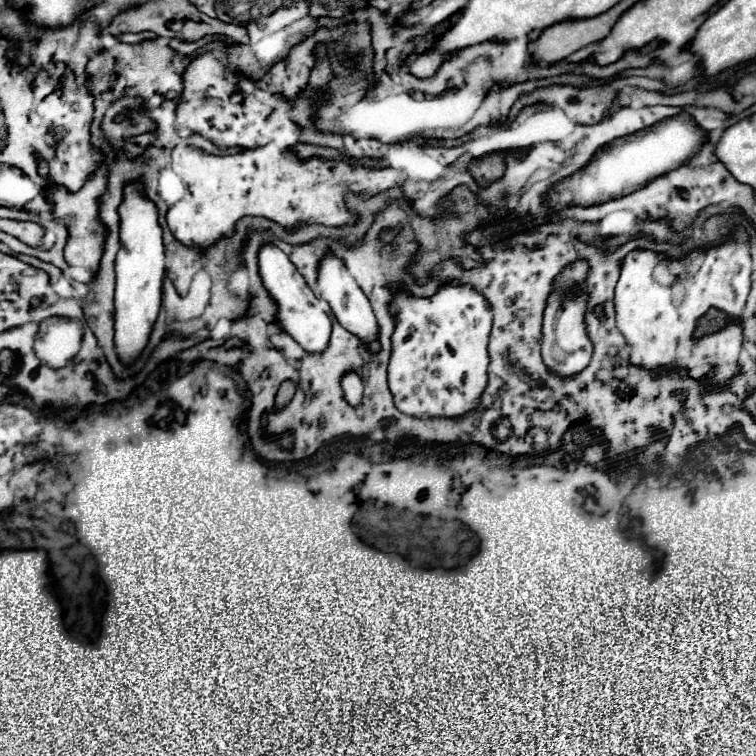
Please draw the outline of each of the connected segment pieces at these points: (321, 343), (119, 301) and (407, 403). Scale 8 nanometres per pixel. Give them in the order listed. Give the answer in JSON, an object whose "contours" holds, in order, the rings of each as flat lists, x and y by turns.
{"contours":[[[265,243,261,245,257,259,263,287,277,303,277,323,281,325,281,329,285,329,309,353,319,353,321,349,325,349,331,333,331,319,323,311,319,299,313,295,301,273,297,273,295,265,291,265,289,257,277,245]],[[141,179,125,183,123,201,117,209,119,213,119,239,121,247,115,259,115,349,121,361,133,361,147,345,151,327,161,309,161,285,165,273,165,255,161,241,161,227,157,221,157,207,145,195]],[[445,281,443,287,431,297,415,297,403,285,393,289,391,297,395,329,391,335,391,359,387,367,389,389,395,407,413,417,461,417,477,407,477,397,487,385,487,341,493,323,493,309,489,301,471,285,453,285]]]}

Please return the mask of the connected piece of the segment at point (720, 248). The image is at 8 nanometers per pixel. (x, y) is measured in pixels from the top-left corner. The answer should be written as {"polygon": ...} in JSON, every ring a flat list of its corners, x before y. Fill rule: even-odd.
{"polygon":[[743,225,733,227,727,241,707,249,691,251,681,259,669,259,665,253,657,253,649,249,633,249,623,259,621,277,615,287,617,327,629,343,631,363,641,365,645,369,679,365,689,369,689,375,695,379,711,381,713,385,727,383,729,377,737,371,737,357,741,351,741,339,743,339,743,327,737,319,745,309,749,289,751,289,751,245,749,245,749,233],[711,307,723,311,729,323,717,333,709,333,695,339,693,335,695,335,697,323]]}

